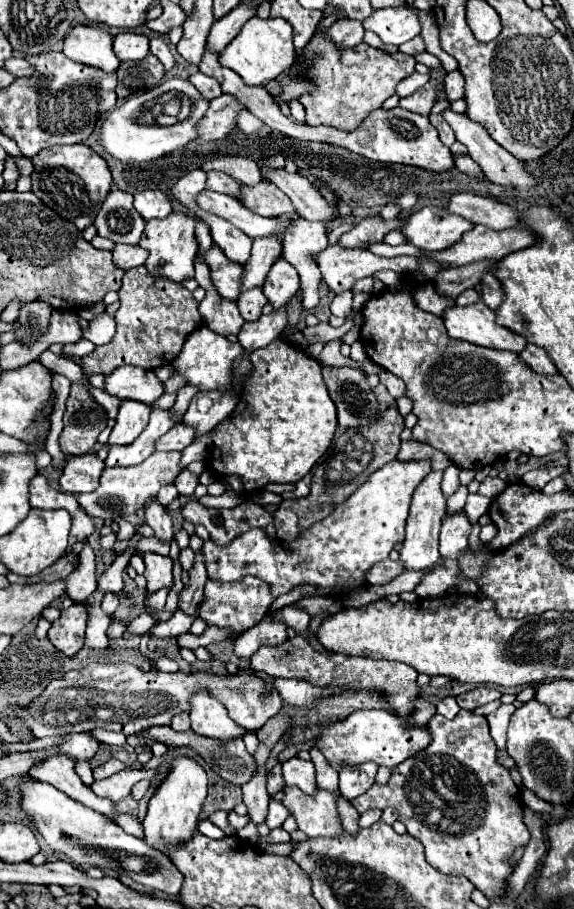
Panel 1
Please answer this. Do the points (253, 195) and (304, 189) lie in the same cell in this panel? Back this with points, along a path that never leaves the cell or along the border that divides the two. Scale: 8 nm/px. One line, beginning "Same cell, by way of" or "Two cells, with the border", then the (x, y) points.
Two cells, with the border (270, 182), (276, 184), (278, 188), (282, 189), (284, 194), (290, 197), (297, 213)

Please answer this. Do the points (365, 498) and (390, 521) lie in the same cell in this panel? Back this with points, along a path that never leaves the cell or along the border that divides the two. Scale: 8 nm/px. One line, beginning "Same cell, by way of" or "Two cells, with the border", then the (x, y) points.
Same cell, by way of (385, 516)

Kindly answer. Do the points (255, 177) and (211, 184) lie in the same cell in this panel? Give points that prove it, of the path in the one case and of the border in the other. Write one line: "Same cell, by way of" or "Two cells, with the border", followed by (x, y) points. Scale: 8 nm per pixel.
Two cells, with the border (205, 172), (214, 170), (225, 172), (226, 174), (232, 176), (234, 180), (237, 180), (241, 185)

